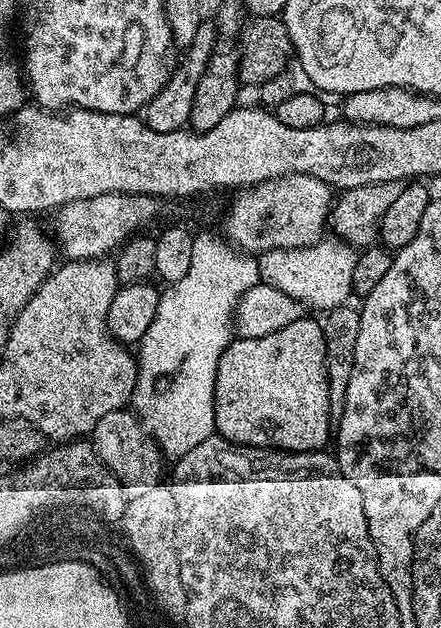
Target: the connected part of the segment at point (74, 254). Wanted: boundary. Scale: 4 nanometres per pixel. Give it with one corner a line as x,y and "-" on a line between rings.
104,194
95,196
87,200
75,200
67,202
63,206
57,207
53,222
52,233
55,235
56,245
65,253
66,259
78,262
88,258
104,258
112,255
120,247
122,242
128,242
129,239
140,230
140,226
145,226
157,213
160,212
161,206
156,197
152,194

